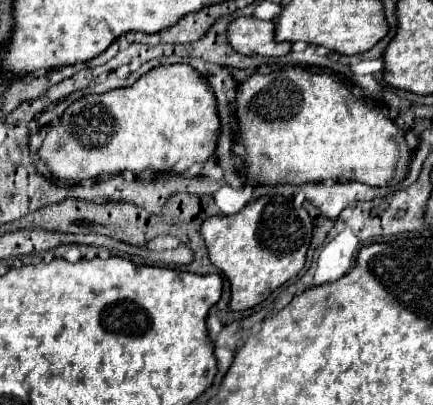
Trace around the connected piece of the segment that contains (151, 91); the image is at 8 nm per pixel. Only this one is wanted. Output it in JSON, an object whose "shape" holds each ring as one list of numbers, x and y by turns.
{"shape":[[161,65,145,73,131,87,113,89,103,95,87,95,71,103,59,123,49,129,37,155,45,161,49,173,61,181,81,181,121,171,141,173,147,169,179,175,193,163,203,163,215,153,219,129,217,97,209,81,191,65]]}

